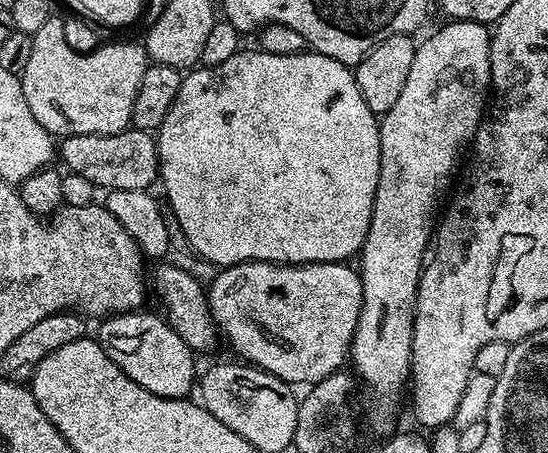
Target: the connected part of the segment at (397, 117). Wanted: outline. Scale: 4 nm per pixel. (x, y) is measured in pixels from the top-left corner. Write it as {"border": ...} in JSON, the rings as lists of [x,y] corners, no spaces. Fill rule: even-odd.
{"border":[[[450,20],[439,32],[432,33],[423,44],[421,41],[415,47],[412,70],[404,82],[404,90],[400,93],[399,100],[393,104],[392,110],[384,113],[378,126],[380,178],[376,186],[368,234],[360,253],[362,309],[354,340],[350,344],[348,360],[351,365],[354,363],[353,371],[357,379],[367,384],[366,390],[370,398],[366,404],[366,412],[370,415],[371,426],[378,432],[386,432],[382,434],[395,431],[394,415],[398,412],[398,391],[405,380],[407,383],[411,379],[414,307],[418,304],[418,279],[422,276],[424,261],[428,256],[428,245],[432,240],[432,229],[436,224],[434,203],[438,200],[438,192],[444,191],[446,187],[449,189],[455,179],[454,167],[458,164],[458,148],[465,149],[473,141],[474,135],[478,133],[478,125],[484,119],[484,105],[491,91],[491,35],[491,29],[480,22]]]}

